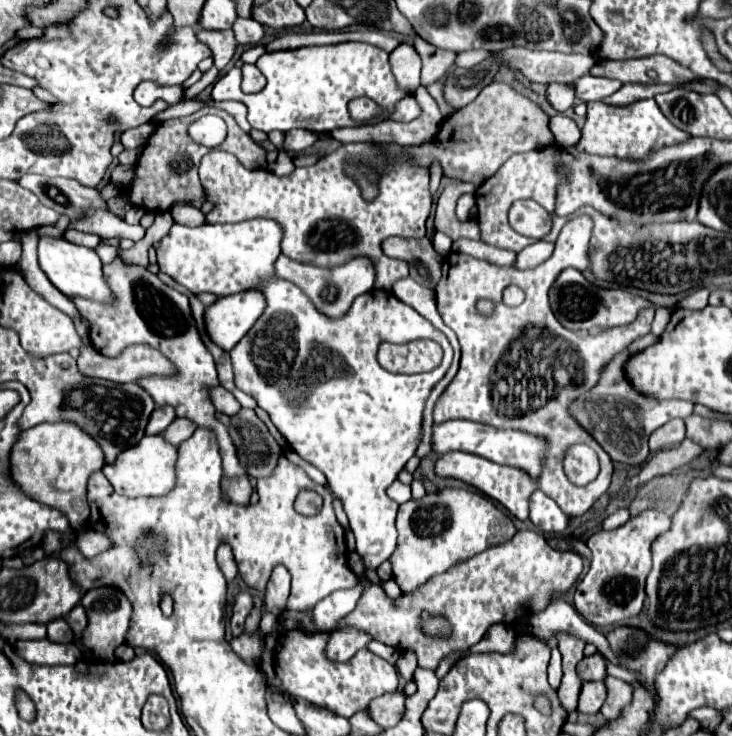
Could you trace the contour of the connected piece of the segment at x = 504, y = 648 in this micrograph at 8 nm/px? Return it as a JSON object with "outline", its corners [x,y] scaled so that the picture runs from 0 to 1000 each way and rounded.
{"outline":[[[675,848],[664,864],[650,875],[645,878],[637,889],[645,889],[645,886],[680,886],[680,889],[699,889],[702,883],[702,859],[699,859],[699,851],[694,848]]]}

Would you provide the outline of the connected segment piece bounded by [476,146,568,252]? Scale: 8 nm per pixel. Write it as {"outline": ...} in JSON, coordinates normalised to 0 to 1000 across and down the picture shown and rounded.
{"outline":[[[734,201],[716,208],[713,212],[701,211],[697,217],[689,220],[689,226],[669,239],[653,258],[650,264],[650,280],[653,280],[653,302],[656,302],[656,315],[658,315],[658,326],[675,334],[686,334],[686,337],[697,337],[702,342],[710,342],[716,334],[730,332],[730,323],[719,323],[713,318],[708,318],[705,313],[699,313],[699,307],[694,304],[694,285],[699,280],[702,272],[713,272],[713,269],[724,269],[732,272],[740,283],[746,283],[754,291],[754,315],[749,318],[749,329],[760,329],[762,315],[768,313],[768,307],[776,302],[776,296],[765,296],[757,291],[757,264],[760,264],[760,253],[765,247],[765,236],[760,236],[757,226],[757,215],[762,209],[757,209],[762,204],[754,201]]]}

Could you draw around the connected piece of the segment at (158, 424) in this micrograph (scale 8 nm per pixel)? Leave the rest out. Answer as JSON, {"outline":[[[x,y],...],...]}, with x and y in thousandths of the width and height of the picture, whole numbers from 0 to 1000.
{"outline":[[[221,552],[221,554],[213,554],[205,565],[205,573],[202,573],[202,582],[199,582],[199,590],[221,590],[240,568],[240,557],[235,552]]]}

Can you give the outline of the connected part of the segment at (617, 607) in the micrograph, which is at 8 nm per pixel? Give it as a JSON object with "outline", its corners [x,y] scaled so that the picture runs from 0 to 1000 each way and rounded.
{"outline":[[[883,693],[869,704],[861,704],[852,715],[828,723],[817,720],[803,731],[809,764],[803,780],[787,799],[784,823],[809,848],[822,853],[839,853],[855,848],[858,840],[874,834],[880,821],[880,791],[891,769],[891,736],[915,717],[915,704],[899,693]]]}

